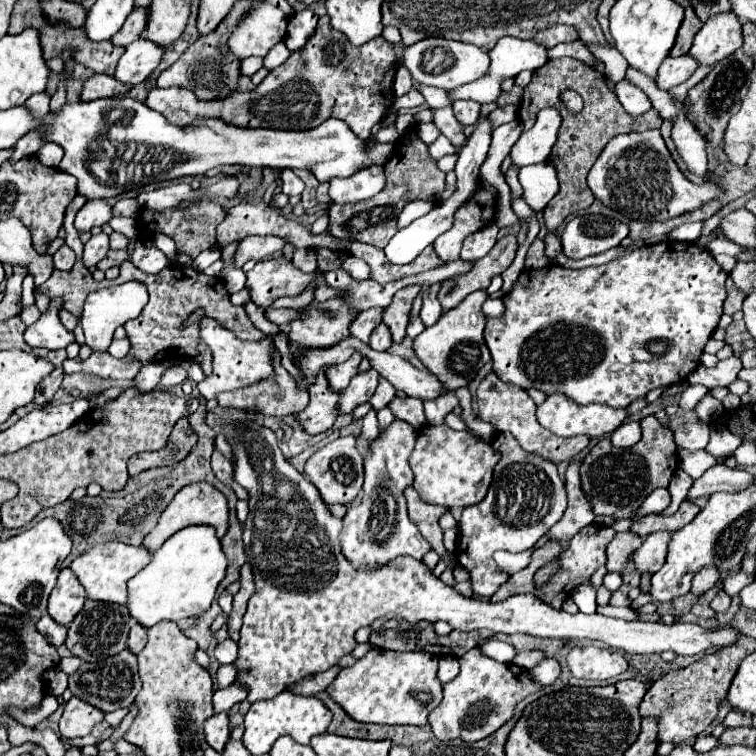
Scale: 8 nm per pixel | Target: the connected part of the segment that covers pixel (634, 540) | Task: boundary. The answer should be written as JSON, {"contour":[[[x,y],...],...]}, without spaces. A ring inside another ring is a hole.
{"contour":[[[617,533],[607,545],[607,571],[617,571],[625,567],[631,553],[639,547],[641,537],[635,533]]]}

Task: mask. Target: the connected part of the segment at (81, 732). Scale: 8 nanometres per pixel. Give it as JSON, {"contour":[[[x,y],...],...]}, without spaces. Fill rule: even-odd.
{"contour":[[[71,697],[65,705],[65,711],[59,719],[59,733],[61,733],[61,739],[75,739],[75,737],[85,737],[91,733],[93,725],[103,721],[103,713],[77,699],[77,697]]]}

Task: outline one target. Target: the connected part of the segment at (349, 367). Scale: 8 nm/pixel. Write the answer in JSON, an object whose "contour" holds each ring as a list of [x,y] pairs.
{"contour":[[[355,351],[345,363],[339,363],[339,365],[329,367],[325,371],[325,375],[327,375],[327,385],[331,387],[331,391],[341,393],[349,385],[349,381],[353,379],[353,375],[357,373],[359,363],[361,363],[361,355]]]}

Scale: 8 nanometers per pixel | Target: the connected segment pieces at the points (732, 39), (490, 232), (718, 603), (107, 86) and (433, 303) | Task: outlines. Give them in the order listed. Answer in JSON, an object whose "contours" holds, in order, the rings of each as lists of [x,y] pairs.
{"contours":[[[[735,13],[713,15],[695,35],[689,55],[699,65],[717,65],[743,45],[741,23]]],[[[493,223],[489,227],[483,227],[481,231],[469,235],[465,239],[465,243],[463,243],[460,259],[473,262],[485,257],[493,249],[493,245],[497,241],[497,231],[499,231],[499,227]]],[[[719,591],[713,599],[711,599],[711,609],[715,609],[715,611],[727,611],[727,607],[729,607],[729,603],[731,603],[731,597],[725,593],[725,591]]],[[[93,75],[83,83],[81,89],[81,101],[95,101],[95,99],[107,99],[107,97],[117,97],[127,93],[131,87],[115,81],[111,75]]],[[[431,285],[425,287],[423,295],[423,309],[421,309],[421,319],[425,325],[433,325],[441,317],[441,305],[437,301],[437,291],[441,285]]]]}

